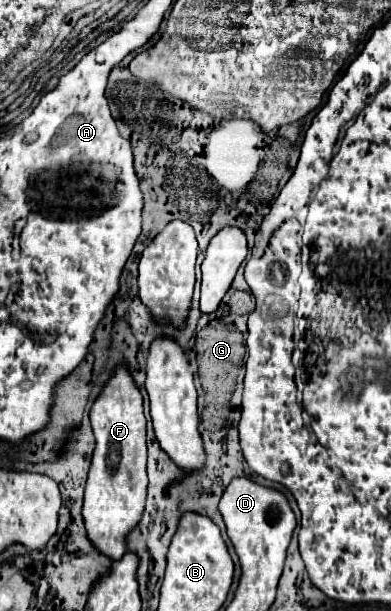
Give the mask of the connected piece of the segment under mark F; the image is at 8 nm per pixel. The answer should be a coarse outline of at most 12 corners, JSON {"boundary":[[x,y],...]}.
{"boundary":[[126,366],[90,410],[82,518],[118,560],[146,506],[146,418]]}

